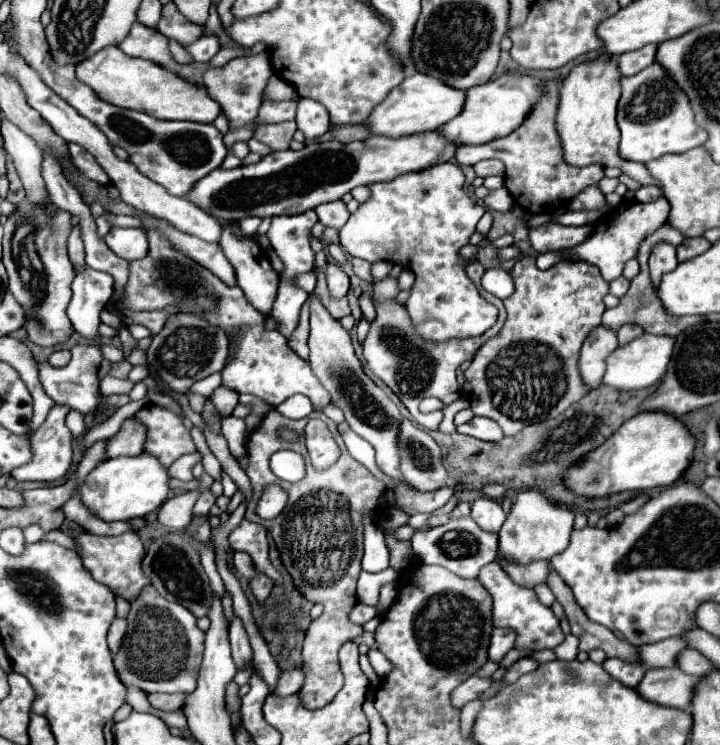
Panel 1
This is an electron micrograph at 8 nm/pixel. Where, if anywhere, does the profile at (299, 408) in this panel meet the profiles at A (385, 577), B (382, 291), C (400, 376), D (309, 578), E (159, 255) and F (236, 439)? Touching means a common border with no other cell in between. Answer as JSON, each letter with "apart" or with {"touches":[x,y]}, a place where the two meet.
{"A":"apart","B":"apart","C":"apart","D":{"touches":[290,418]},"E":{"touches":[301,394]},"F":"apart"}

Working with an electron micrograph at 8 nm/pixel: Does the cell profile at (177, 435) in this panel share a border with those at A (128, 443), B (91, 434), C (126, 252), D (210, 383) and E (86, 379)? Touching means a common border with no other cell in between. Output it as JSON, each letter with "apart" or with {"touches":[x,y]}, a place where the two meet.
{"A":{"touches":[145,431]},"B":{"touches":[141,408]},"C":"apart","D":"apart","E":"apart"}

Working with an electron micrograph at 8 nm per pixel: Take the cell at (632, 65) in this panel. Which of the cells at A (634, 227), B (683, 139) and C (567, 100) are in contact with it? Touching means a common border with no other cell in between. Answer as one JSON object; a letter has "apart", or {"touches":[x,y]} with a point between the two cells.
{"A":"apart","B":{"touches":[640,70]},"C":{"touches":[618,66]}}

